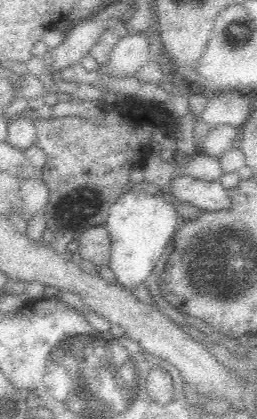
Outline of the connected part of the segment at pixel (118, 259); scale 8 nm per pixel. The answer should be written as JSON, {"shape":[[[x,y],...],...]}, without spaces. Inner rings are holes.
{"shape":[[[134,185],[111,206],[104,225],[110,235],[108,267],[115,274],[116,283],[121,287],[133,290],[145,286],[146,281],[155,275],[155,265],[162,254],[169,250],[173,236],[181,226],[182,218],[177,215],[171,201],[173,199],[167,199],[167,196],[154,189]]]}

